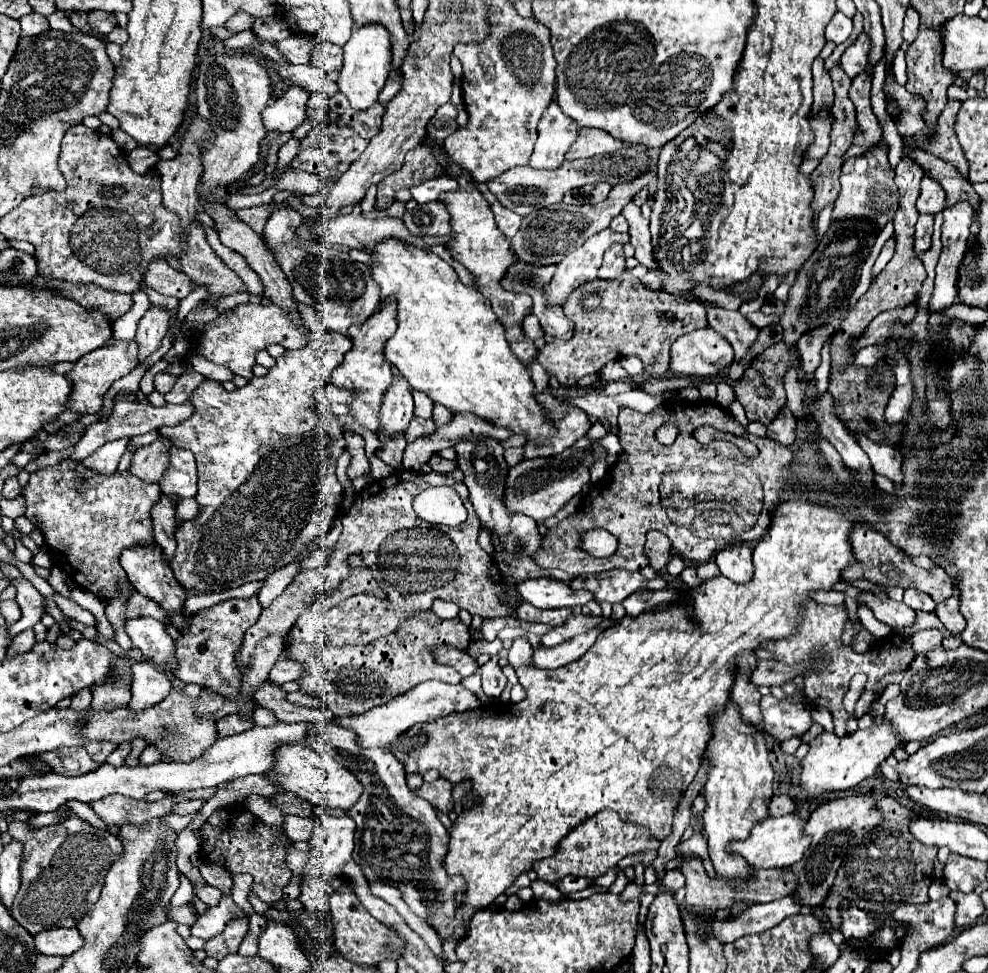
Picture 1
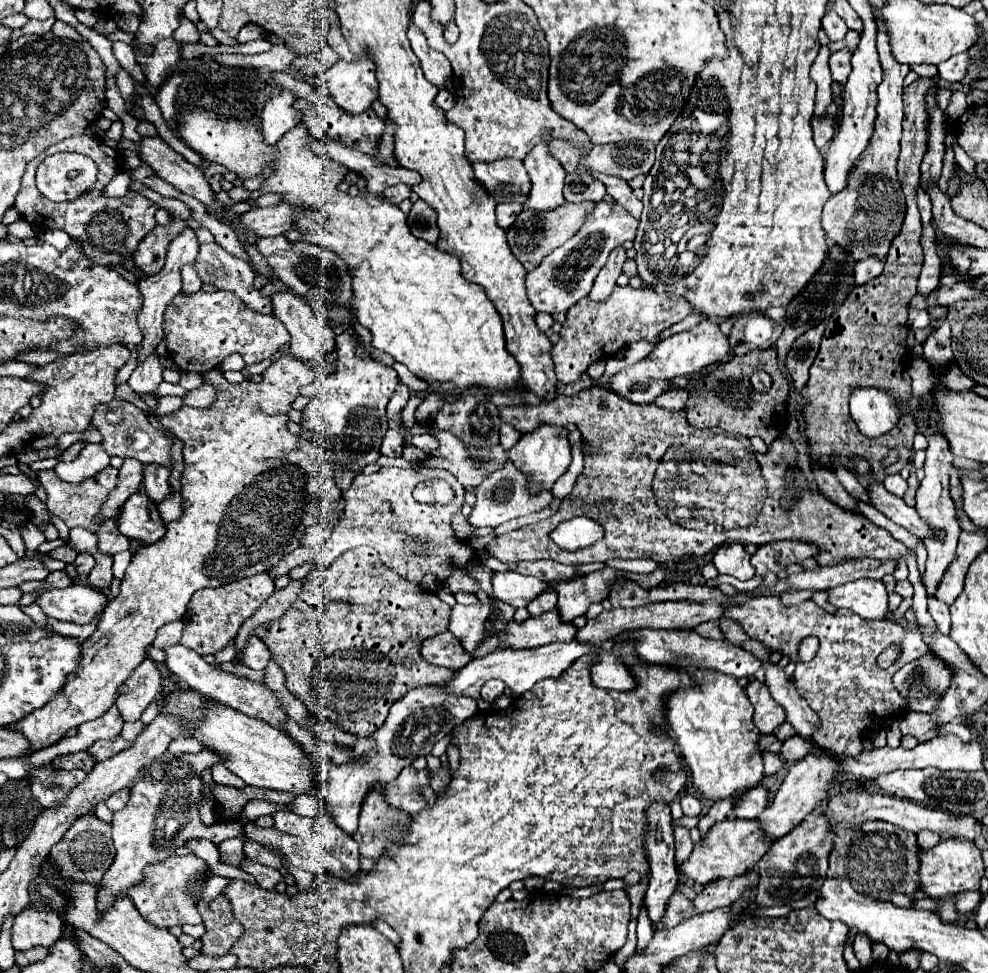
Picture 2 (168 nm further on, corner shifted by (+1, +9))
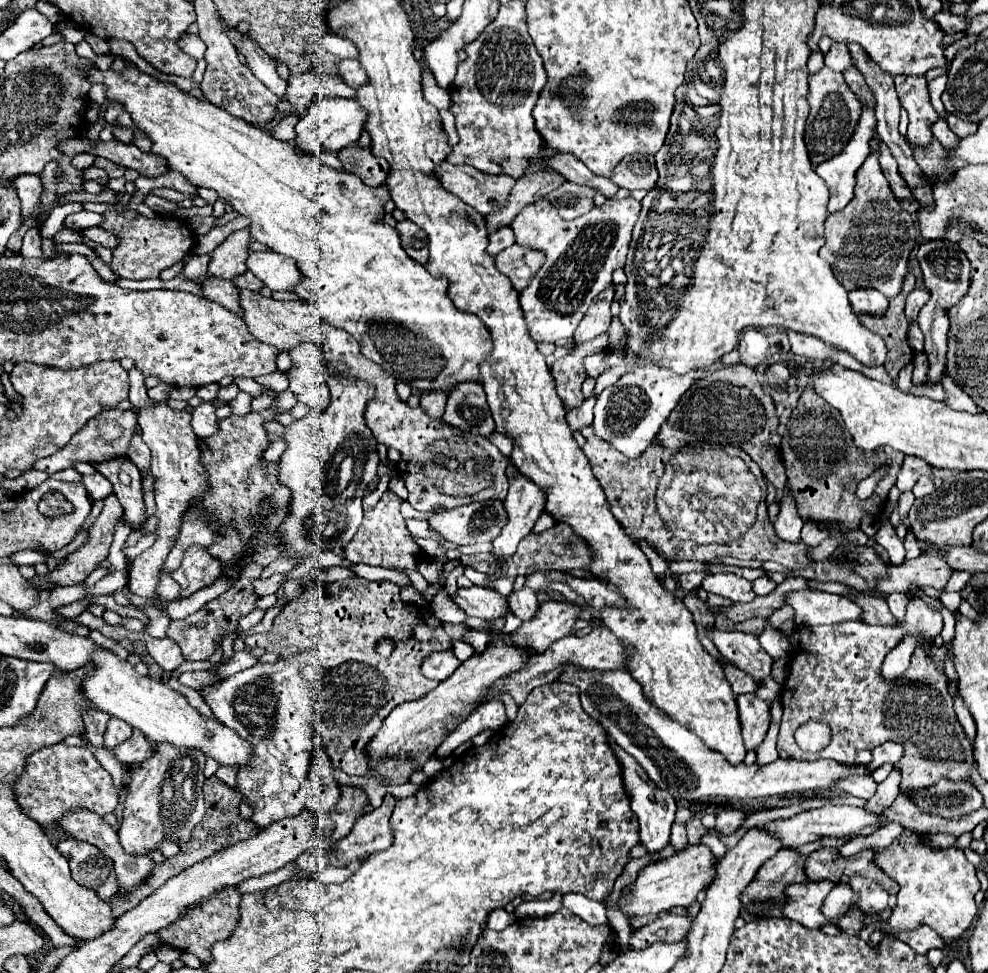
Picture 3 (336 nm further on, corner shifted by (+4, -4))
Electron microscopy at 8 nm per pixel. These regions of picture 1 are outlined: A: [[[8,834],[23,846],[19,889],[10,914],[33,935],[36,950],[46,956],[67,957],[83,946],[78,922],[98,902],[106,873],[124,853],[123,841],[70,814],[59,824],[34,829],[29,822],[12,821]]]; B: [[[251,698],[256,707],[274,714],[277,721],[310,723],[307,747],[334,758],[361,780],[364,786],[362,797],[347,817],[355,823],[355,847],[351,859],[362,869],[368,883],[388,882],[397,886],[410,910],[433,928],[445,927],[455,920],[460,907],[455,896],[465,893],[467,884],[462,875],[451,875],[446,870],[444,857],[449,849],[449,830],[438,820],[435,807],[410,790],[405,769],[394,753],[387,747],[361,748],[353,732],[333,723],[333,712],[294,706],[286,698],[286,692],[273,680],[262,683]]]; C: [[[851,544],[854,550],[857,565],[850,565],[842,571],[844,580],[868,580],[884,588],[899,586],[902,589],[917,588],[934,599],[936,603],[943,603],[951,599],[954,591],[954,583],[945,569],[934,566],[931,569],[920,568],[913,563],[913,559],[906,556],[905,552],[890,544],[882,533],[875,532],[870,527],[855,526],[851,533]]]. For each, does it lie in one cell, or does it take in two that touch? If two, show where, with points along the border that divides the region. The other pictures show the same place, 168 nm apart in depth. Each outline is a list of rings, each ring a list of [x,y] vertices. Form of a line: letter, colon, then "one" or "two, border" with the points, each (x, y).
A: two, border (76, 927), (49, 927), (33, 935)
B: one
C: one

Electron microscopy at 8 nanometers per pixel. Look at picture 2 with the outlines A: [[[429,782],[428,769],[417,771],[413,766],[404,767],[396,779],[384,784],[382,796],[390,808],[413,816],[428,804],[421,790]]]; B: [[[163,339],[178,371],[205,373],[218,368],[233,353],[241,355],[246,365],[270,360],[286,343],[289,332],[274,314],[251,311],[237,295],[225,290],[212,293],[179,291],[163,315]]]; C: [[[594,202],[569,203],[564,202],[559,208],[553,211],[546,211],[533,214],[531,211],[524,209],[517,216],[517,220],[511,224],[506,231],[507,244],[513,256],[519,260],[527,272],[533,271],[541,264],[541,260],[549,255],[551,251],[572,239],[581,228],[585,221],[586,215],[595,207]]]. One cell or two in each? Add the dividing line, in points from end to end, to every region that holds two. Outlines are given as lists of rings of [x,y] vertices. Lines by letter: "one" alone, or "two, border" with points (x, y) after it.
A: one
B: one
C: one

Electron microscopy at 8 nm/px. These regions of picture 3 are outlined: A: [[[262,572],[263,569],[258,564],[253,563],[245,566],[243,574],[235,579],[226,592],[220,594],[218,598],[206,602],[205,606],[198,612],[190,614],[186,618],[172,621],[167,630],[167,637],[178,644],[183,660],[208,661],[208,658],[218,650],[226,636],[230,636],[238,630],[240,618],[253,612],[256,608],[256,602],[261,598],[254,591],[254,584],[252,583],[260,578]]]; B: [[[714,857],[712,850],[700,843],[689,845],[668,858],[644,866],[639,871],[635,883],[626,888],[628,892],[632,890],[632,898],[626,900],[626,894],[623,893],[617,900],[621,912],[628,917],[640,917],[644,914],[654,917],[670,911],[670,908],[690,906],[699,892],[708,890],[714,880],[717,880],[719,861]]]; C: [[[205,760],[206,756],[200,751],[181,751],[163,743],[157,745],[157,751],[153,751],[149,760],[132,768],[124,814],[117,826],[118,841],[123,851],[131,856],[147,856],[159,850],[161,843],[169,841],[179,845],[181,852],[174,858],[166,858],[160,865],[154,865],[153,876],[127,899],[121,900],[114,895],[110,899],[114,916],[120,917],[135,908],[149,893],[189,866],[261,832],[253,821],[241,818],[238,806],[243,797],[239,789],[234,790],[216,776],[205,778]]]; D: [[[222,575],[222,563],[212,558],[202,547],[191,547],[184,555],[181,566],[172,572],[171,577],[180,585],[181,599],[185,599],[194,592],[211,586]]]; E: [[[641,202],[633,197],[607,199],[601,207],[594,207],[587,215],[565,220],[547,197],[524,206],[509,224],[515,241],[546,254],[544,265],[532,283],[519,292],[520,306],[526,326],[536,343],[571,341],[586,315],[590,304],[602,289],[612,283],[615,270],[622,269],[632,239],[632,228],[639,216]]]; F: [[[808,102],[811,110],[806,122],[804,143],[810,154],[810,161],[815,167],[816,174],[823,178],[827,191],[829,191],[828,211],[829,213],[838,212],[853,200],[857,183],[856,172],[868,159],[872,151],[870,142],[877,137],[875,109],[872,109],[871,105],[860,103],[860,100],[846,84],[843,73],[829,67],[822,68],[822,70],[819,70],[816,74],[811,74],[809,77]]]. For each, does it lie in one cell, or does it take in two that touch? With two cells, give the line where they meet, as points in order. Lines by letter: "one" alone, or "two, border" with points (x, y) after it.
A: one
B: one
C: two, border (207, 779), (202, 784), (202, 819), (192, 829), (189, 841), (179, 845)
D: one
E: one
F: two, border (862, 104), (853, 132), (846, 141), (845, 146), (815, 167)

